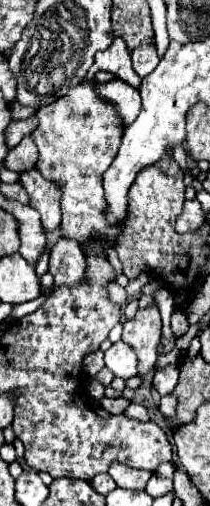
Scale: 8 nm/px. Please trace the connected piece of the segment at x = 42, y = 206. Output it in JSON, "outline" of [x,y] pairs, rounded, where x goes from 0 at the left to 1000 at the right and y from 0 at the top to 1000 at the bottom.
{"outline":[[[138,336],[100,344],[100,364],[138,379],[148,407],[195,423],[195,443],[214,455],[262,455],[290,443],[290,379],[281,364],[243,364],[224,352],[186,348],[186,340]]]}

